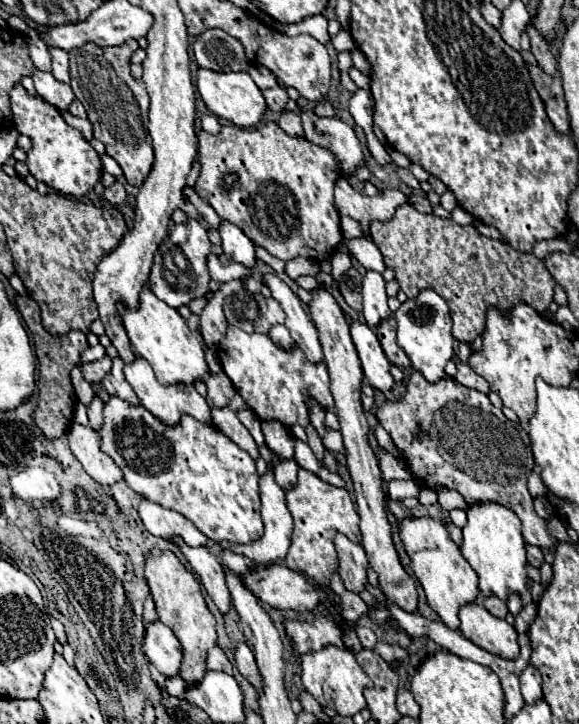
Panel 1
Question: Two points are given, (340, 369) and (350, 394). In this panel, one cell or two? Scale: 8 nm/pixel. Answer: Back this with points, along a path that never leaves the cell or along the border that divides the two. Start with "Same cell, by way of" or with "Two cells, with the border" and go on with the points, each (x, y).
Same cell, by way of (345, 382)

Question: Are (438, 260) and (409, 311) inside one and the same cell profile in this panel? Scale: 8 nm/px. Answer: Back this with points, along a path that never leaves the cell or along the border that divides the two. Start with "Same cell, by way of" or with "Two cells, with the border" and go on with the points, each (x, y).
Two cells, with the border (409, 299), (416, 298), (422, 290), (432, 289), (437, 291), (448, 303), (453, 322), (451, 331), (455, 339)

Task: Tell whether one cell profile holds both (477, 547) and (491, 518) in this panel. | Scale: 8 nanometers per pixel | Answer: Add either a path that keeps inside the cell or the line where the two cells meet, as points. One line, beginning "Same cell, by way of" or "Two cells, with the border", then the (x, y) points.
Same cell, by way of (486, 545)

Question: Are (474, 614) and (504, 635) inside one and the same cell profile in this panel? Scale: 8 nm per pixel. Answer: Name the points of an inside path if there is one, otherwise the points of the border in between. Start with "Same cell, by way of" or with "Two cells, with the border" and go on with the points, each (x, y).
Same cell, by way of (483, 626)

